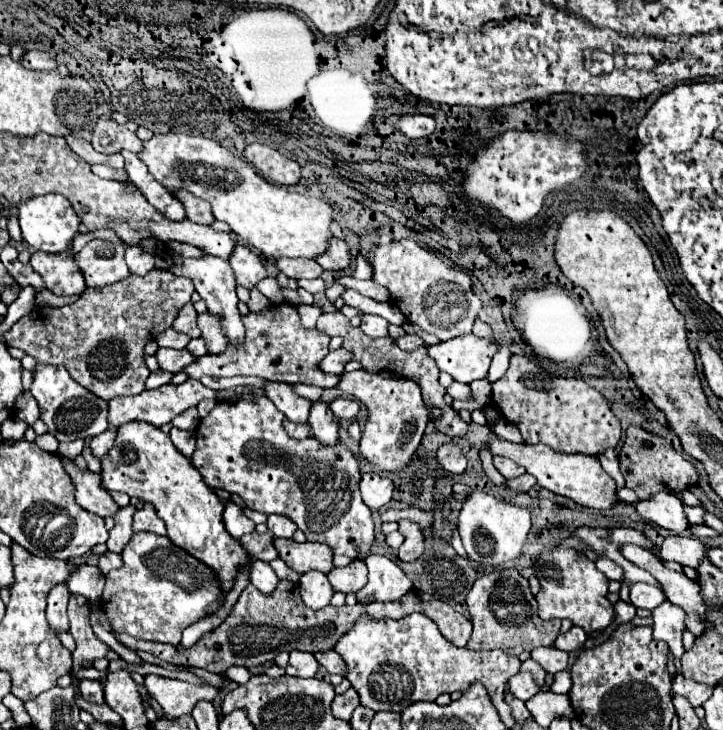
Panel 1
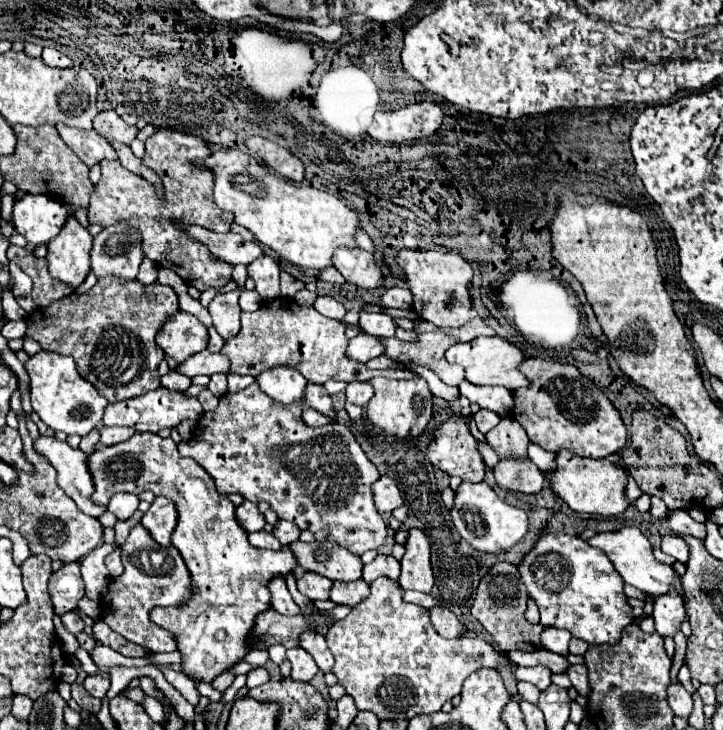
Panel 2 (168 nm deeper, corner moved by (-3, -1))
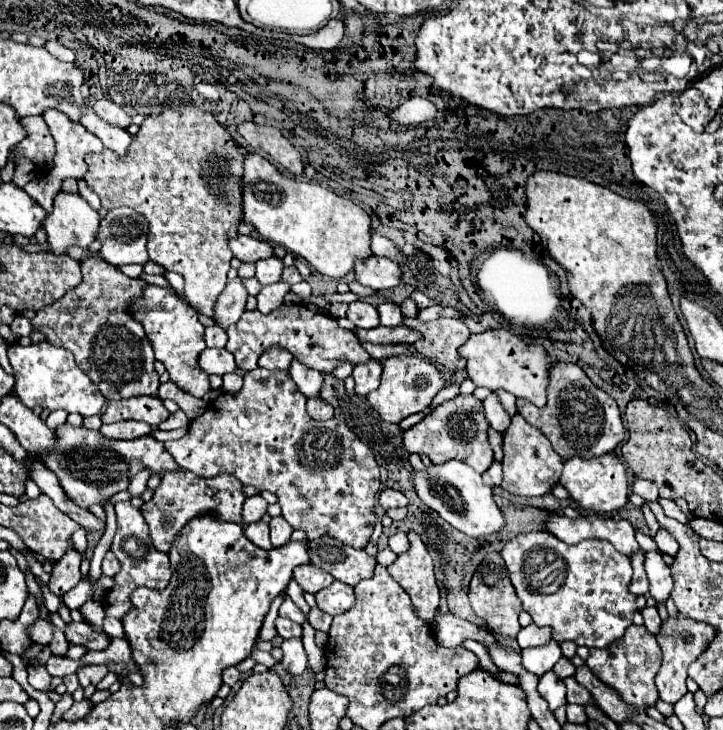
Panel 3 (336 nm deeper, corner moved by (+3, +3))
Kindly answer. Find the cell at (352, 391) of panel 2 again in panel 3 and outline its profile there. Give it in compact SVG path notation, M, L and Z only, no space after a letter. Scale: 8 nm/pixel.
M369 359L369 363L357 363L353 369L355 377L355 393L367 395L379 387L381 381L381 363Z

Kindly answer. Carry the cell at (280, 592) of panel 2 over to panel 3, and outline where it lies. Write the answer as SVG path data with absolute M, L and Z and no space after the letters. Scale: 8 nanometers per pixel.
M285 597L283 605L281 605L281 609L279 609L279 615L281 615L281 617L287 617L287 619L299 623L299 625L307 623L307 617L303 615L303 611L301 611L301 609L299 609L299 607L289 599L289 597Z

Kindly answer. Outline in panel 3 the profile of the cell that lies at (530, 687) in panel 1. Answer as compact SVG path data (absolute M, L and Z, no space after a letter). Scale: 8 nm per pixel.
M549 641L539 647L523 649L521 655L523 655L523 667L529 673L535 673L541 677L545 671L553 669L553 665L561 659L561 647L559 647L559 643Z

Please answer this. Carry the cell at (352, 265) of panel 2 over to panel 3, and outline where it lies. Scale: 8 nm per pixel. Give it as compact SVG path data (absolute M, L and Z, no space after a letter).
M369 257L365 261L357 261L355 279L361 285L371 289L391 289L401 283L401 267L385 257Z

